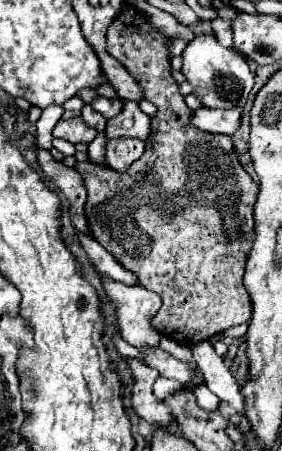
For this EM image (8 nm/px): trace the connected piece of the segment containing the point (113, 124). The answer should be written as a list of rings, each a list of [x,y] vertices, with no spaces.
[[[131,100],[123,102],[123,110],[107,120],[105,138],[117,138],[117,136],[133,136],[147,140],[149,136],[149,116],[139,110],[139,106]]]

